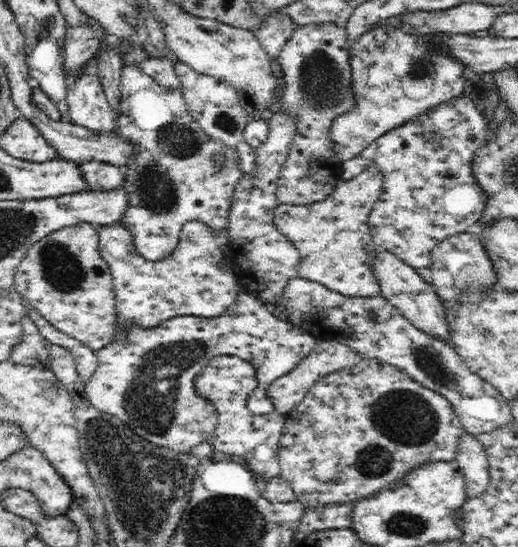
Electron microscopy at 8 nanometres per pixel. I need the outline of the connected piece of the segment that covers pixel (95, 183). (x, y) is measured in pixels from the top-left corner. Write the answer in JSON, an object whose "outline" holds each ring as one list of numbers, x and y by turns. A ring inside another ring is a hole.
{"outline":[[87,160,80,164,89,191,108,192,117,190,124,185,124,169,99,160]]}

